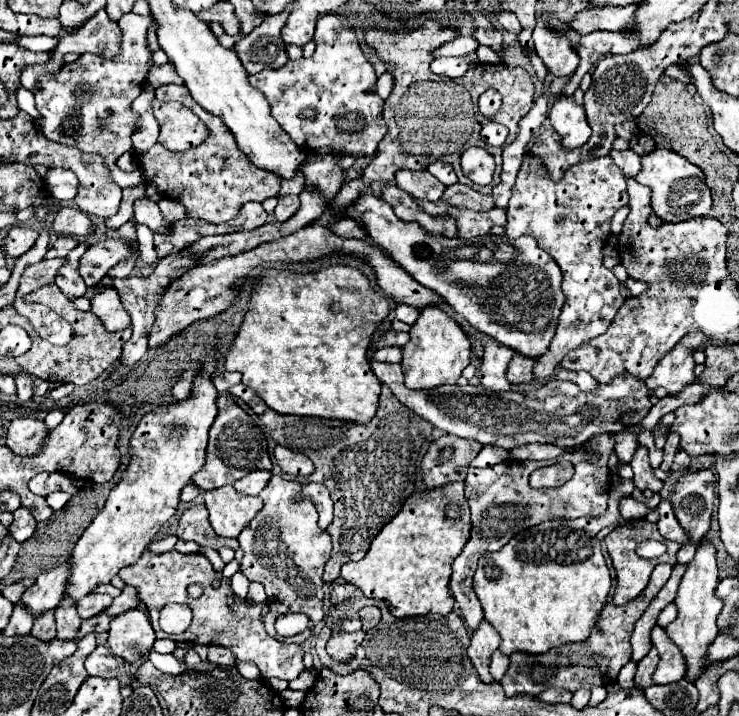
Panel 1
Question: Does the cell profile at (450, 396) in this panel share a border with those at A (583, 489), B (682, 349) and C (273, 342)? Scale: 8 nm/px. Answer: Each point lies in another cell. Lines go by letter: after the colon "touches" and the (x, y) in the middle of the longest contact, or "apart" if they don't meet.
A: touches (589, 439)
B: touches (647, 387)
C: touches (375, 372)

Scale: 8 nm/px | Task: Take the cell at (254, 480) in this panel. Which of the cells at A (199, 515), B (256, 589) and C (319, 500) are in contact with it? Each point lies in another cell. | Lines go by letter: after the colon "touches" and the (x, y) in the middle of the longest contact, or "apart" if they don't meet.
A: apart
B: apart
C: apart

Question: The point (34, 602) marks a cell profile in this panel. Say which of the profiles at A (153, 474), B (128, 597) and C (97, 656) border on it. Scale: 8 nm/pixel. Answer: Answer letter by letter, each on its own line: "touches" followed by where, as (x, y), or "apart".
A: touches (70, 574)
B: apart
C: apart

